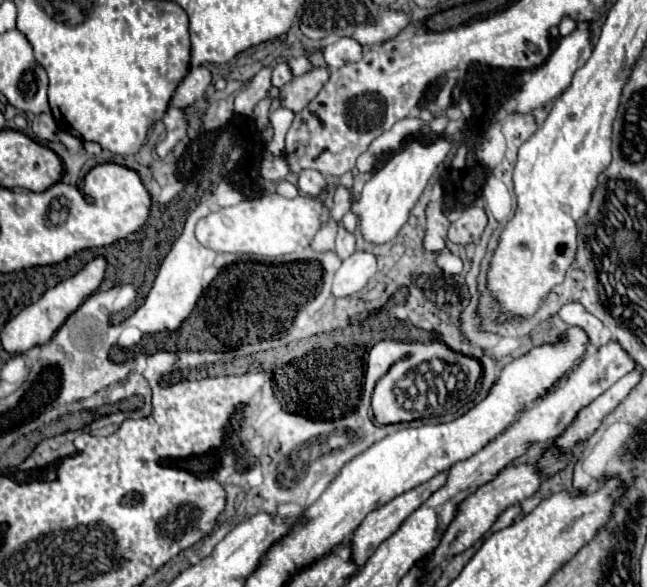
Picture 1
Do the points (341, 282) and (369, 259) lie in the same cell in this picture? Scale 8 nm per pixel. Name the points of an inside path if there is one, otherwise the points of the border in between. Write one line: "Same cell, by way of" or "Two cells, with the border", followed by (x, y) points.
Same cell, by way of (353, 274)

